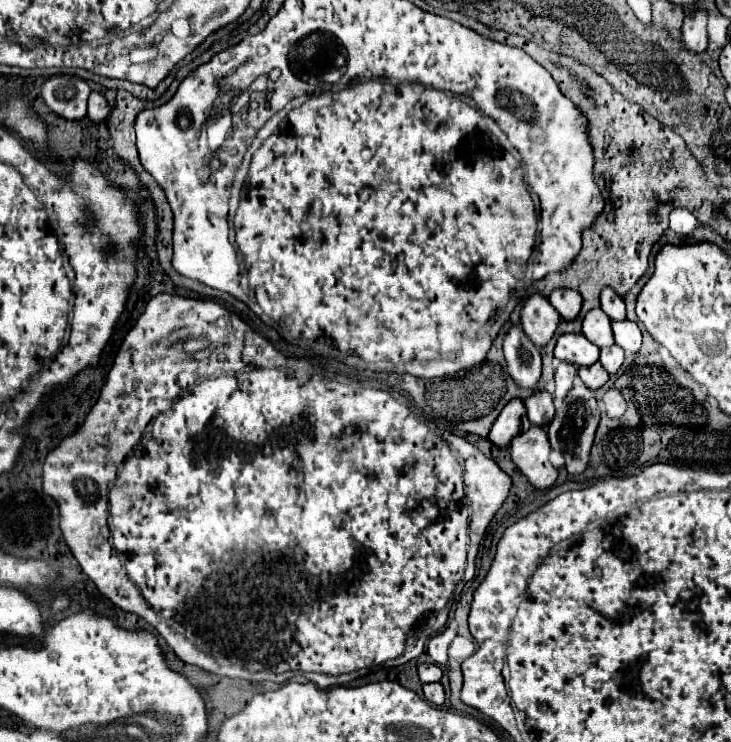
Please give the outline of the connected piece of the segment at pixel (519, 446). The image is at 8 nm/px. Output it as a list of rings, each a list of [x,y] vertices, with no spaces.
[[[530,426],[528,432],[518,434],[510,444],[512,462],[528,478],[528,482],[538,490],[548,490],[554,486],[558,472],[550,464],[550,442],[546,430],[540,426]]]

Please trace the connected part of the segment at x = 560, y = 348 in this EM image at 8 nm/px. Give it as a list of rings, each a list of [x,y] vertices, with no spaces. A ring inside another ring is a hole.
[[[562,334],[556,342],[554,356],[562,362],[580,366],[592,366],[598,362],[600,348],[594,346],[590,340],[586,340],[584,334]]]

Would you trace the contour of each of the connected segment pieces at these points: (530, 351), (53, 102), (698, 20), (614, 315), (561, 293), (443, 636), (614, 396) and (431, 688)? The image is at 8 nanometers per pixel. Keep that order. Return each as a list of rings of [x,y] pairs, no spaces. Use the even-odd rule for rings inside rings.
[[[512,326],[504,338],[508,374],[522,388],[534,388],[542,374],[540,350],[526,338],[520,326]]]
[[[52,76],[42,86],[44,102],[64,118],[80,120],[86,116],[90,86],[76,76]]]
[[[692,12],[682,26],[682,44],[686,44],[688,52],[704,54],[708,48],[708,36],[706,36],[706,12]]]
[[[604,288],[600,294],[600,308],[606,312],[610,320],[624,320],[626,310],[624,310],[624,300],[618,296],[612,288]]]
[[[558,288],[550,294],[550,304],[556,308],[556,312],[560,314],[562,320],[570,322],[578,316],[580,312],[580,306],[582,306],[582,298],[576,290],[564,290],[564,288]]]
[[[446,626],[446,630],[442,630],[440,634],[436,634],[434,638],[430,638],[428,642],[428,654],[432,656],[432,660],[436,664],[446,664],[448,662],[448,646],[456,636],[456,628],[454,626]]]
[[[616,388],[608,390],[602,398],[602,404],[604,404],[604,410],[610,418],[618,418],[626,412],[626,398],[622,396],[622,392],[618,392]]]
[[[434,682],[434,684],[424,684],[424,696],[428,702],[440,706],[444,704],[444,688],[440,682]]]

